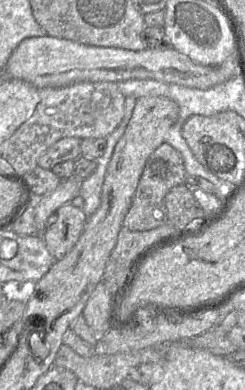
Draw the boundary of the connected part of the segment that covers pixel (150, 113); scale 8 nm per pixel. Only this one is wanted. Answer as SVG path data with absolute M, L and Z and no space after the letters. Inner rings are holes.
M146 96L136 99L131 118L108 163L98 209L87 218L74 247L61 260L54 261L48 272L35 282L33 294L27 301L22 316L23 323L32 321L32 324L26 326L23 333L28 330L28 336L31 336L34 331L43 331L44 339L50 341L44 355L46 358L50 357L50 368L54 365L57 352L63 344L65 332L82 314L93 290L102 279L147 159L165 142L169 129L178 120L178 114L178 105L170 98ZM33 319L42 325L34 326Z

